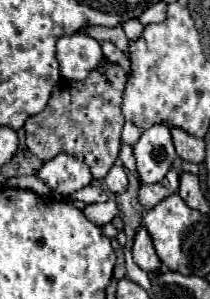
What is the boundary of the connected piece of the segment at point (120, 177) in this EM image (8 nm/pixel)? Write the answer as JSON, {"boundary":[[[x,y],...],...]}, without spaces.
{"boundary":[[[112,166],[110,172],[108,172],[106,178],[104,178],[104,184],[106,184],[106,188],[108,188],[110,192],[114,192],[114,194],[122,194],[122,192],[126,192],[128,176],[126,176],[124,168],[122,168],[122,166]]]}

